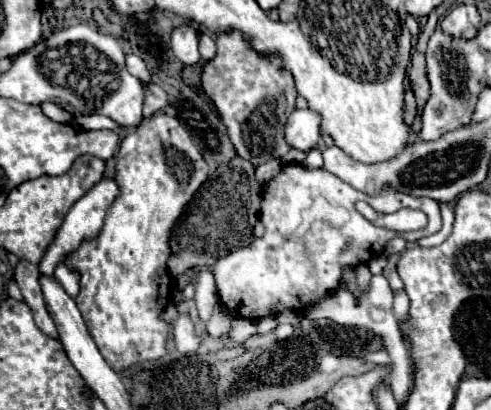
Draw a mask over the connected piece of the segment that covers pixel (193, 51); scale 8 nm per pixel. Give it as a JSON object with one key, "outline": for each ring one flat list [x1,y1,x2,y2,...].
{"outline":[[182,23,172,31,172,51,184,65,194,65,200,61,196,29,190,23]]}

